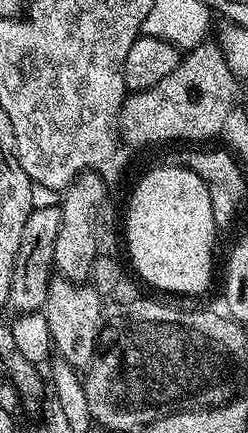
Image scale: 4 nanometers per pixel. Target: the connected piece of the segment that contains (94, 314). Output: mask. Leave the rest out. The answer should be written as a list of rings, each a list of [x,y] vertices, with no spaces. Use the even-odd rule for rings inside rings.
[[[53,278],[49,282],[49,297],[45,299],[44,314],[51,326],[51,338],[56,353],[71,366],[85,370],[92,365],[99,352],[101,326],[103,323],[102,297],[92,283],[73,283],[64,278]]]

